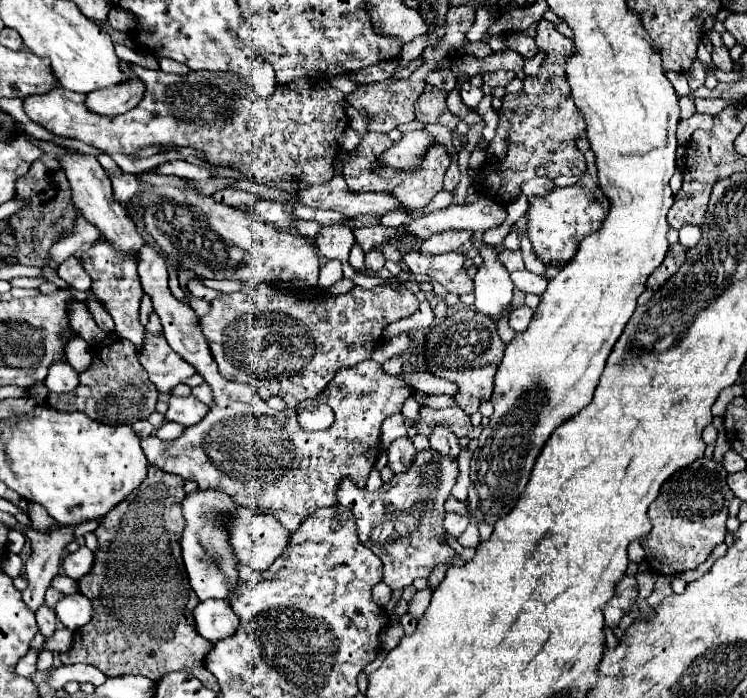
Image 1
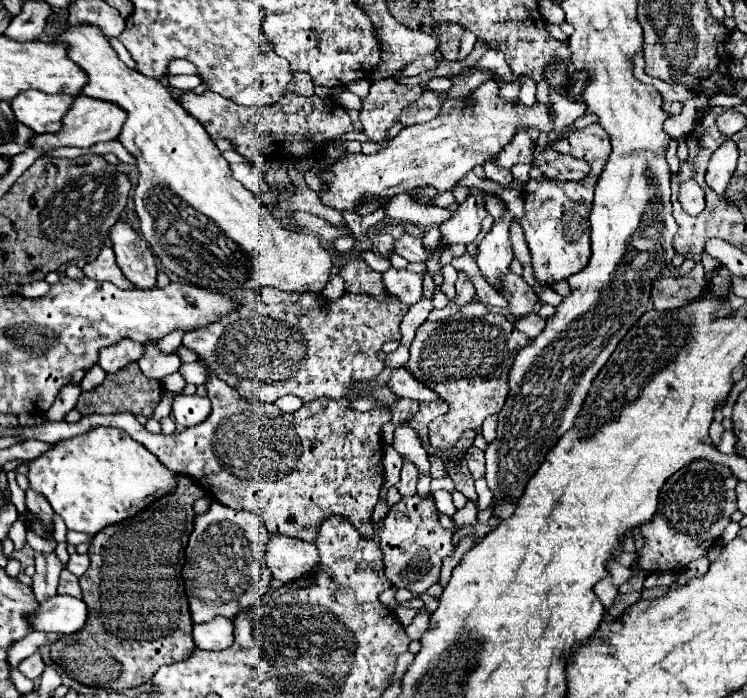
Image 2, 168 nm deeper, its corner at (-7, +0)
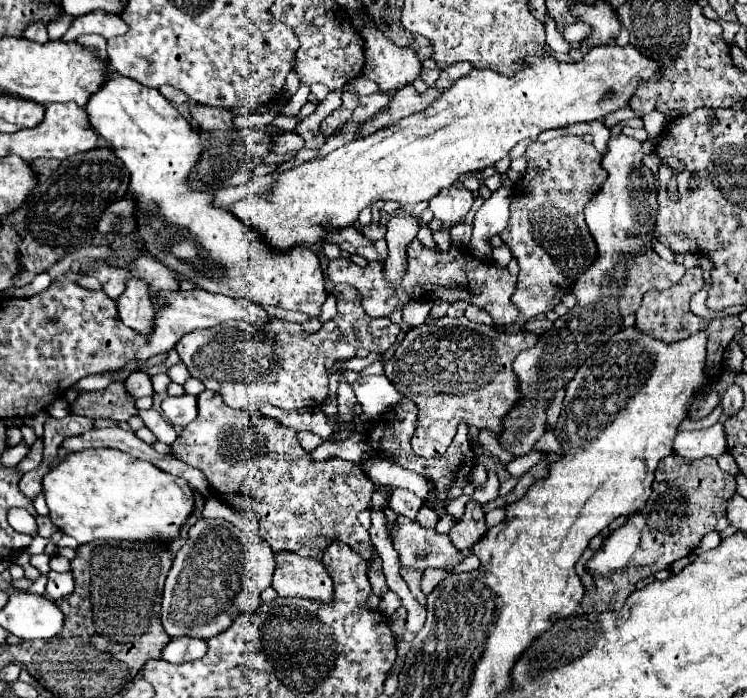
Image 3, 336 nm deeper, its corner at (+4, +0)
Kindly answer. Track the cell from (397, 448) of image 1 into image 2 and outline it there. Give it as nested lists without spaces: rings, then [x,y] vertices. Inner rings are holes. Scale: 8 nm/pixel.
[[[404,463],[396,489],[400,491],[400,495],[414,495],[416,493],[416,483],[418,483],[418,469],[412,463]]]

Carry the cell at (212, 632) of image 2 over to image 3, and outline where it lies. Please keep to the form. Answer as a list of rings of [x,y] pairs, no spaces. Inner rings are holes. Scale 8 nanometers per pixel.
[[[175,637],[169,641],[169,645],[163,649],[161,659],[169,663],[185,663],[195,661],[207,653],[207,641],[199,641],[195,637]]]

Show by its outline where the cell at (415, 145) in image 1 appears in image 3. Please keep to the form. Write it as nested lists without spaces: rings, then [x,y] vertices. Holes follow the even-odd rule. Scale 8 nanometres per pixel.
[[[601,45],[601,47],[595,47],[591,49],[581,61],[577,63],[563,63],[563,61],[557,61],[553,59],[551,55],[545,55],[545,57],[527,57],[527,67],[523,71],[519,71],[517,75],[513,77],[505,77],[505,75],[499,75],[491,69],[475,69],[471,75],[459,79],[455,85],[451,85],[449,89],[445,89],[441,93],[441,97],[425,111],[421,113],[413,113],[409,117],[405,117],[401,123],[397,125],[391,125],[391,127],[385,127],[369,137],[361,137],[345,147],[339,147],[335,149],[333,153],[325,155],[325,157],[317,157],[317,159],[311,159],[295,169],[289,169],[285,171],[279,181],[275,183],[275,189],[273,189],[273,197],[269,199],[263,199],[263,201],[257,201],[257,197],[249,197],[249,199],[243,199],[239,203],[235,203],[233,207],[229,207],[245,225],[249,225],[249,229],[255,229],[257,233],[261,233],[261,237],[265,237],[275,249],[279,251],[287,251],[289,247],[297,245],[297,243],[315,243],[315,241],[321,241],[325,231],[327,229],[339,229],[339,227],[347,227],[347,225],[353,225],[357,221],[357,215],[361,213],[361,209],[365,207],[371,207],[373,203],[377,201],[399,201],[401,205],[407,205],[407,203],[419,203],[419,201],[425,201],[425,199],[431,199],[435,197],[441,189],[447,189],[451,187],[457,177],[461,173],[475,173],[475,171],[481,171],[489,165],[493,165],[495,161],[507,157],[507,153],[511,151],[511,147],[523,139],[529,139],[529,137],[537,137],[541,131],[547,131],[547,129],[559,129],[559,127],[565,127],[565,125],[571,125],[571,123],[579,123],[579,121],[593,121],[593,119],[603,119],[605,115],[609,115],[611,111],[617,111],[621,107],[625,107],[635,91],[635,85],[641,81],[641,79],[653,79],[657,75],[657,63],[645,55],[641,55],[633,45],[625,45],[625,47],[619,47],[619,45]],[[607,91],[613,91],[613,97],[605,97]],[[511,103],[511,109],[507,109],[507,105]]]

